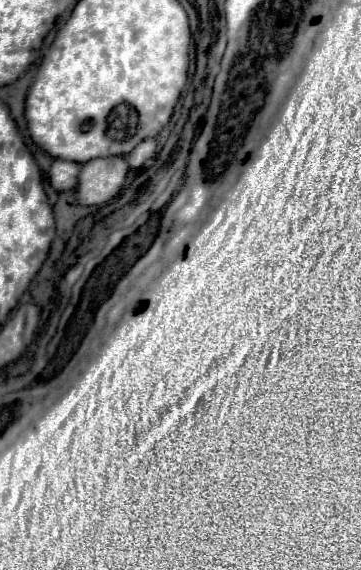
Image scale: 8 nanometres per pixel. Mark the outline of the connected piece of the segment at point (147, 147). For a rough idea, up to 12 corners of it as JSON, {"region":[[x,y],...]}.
{"region":[[145,139],[125,157],[139,169],[155,155],[155,139]]}

